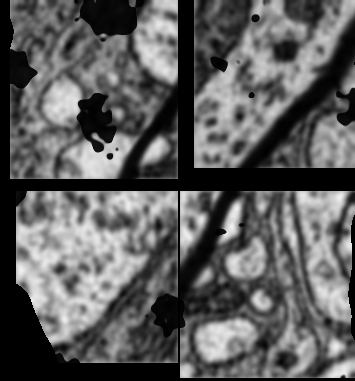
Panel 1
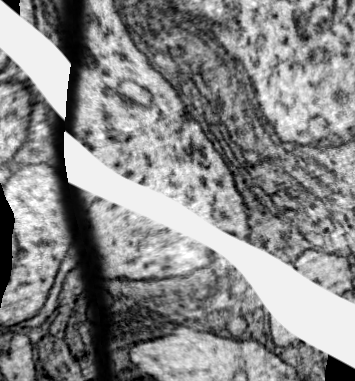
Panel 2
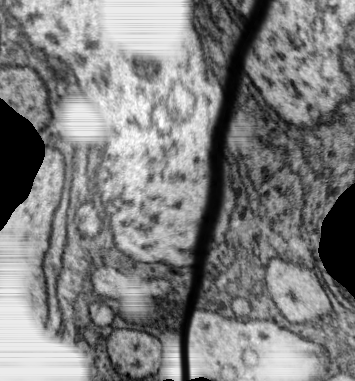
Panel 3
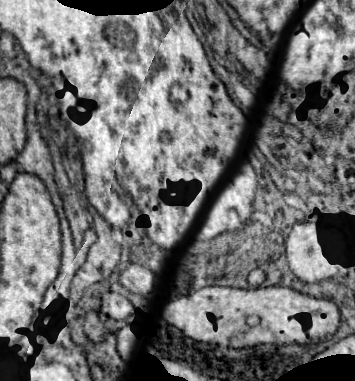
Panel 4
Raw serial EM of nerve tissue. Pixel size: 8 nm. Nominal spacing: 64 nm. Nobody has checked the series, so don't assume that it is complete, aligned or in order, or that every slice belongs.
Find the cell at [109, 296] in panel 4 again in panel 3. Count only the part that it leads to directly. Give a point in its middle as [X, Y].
[101, 313]

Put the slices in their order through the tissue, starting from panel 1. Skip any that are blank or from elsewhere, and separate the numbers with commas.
1, 2, 3, 4

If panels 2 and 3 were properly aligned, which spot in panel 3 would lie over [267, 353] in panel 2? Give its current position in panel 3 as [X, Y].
[281, 333]

